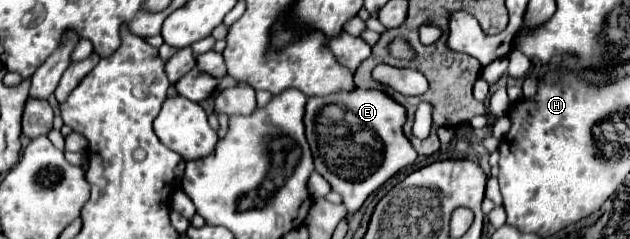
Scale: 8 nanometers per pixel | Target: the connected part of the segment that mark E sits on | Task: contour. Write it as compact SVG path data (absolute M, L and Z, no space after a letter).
M354 89L352 93L338 93L338 95L308 99L304 125L306 125L308 143L314 155L316 171L332 185L336 193L344 197L344 205L348 213L358 211L372 191L376 191L382 183L386 183L402 167L408 167L410 163L414 163L416 151L402 133L404 121L406 121L406 109L378 89L368 89L368 91Z

